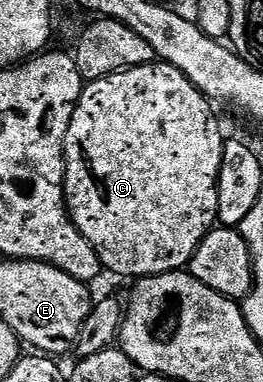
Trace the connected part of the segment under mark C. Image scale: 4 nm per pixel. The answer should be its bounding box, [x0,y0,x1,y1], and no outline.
[64,61,226,277]

